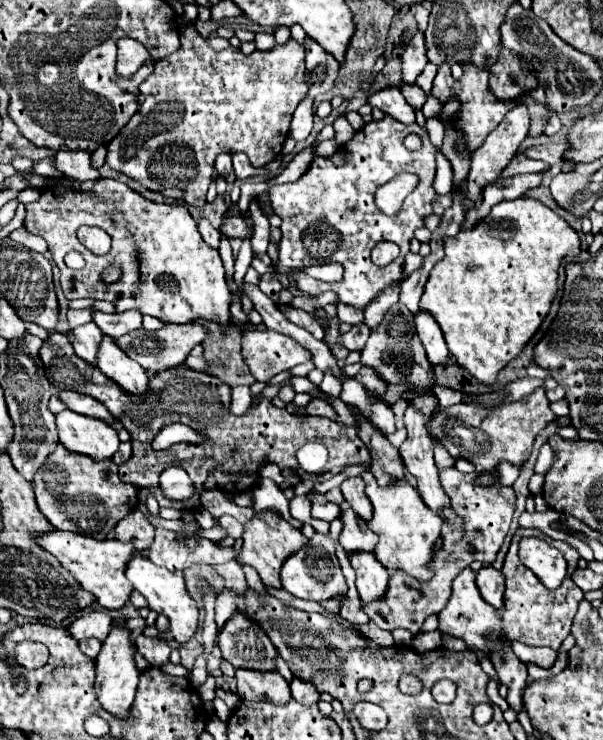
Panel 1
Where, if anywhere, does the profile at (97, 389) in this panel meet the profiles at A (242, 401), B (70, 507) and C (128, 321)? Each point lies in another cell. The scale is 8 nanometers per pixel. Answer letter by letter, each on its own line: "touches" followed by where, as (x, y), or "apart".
A: touches (230, 406)
B: touches (124, 481)
C: apart

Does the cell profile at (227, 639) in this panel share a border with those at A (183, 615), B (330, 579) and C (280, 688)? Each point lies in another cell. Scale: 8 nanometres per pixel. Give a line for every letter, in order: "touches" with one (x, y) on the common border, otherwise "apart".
A: apart
B: apart
C: touches (256, 670)

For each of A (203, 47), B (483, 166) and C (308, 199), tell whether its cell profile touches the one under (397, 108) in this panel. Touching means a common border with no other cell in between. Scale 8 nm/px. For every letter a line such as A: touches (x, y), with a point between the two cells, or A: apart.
A: apart
B: apart
C: touches (399, 121)

